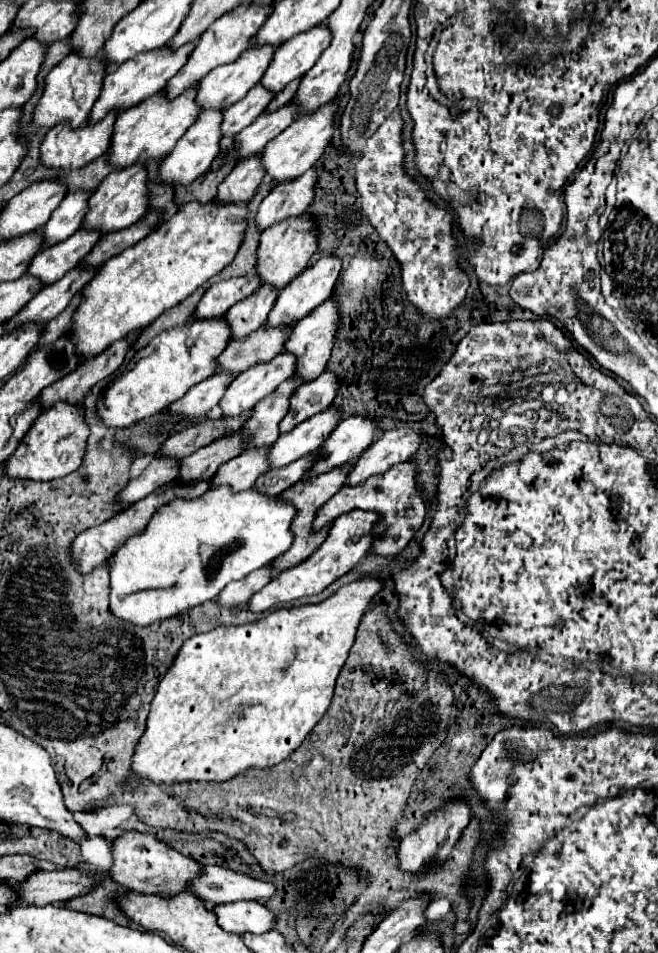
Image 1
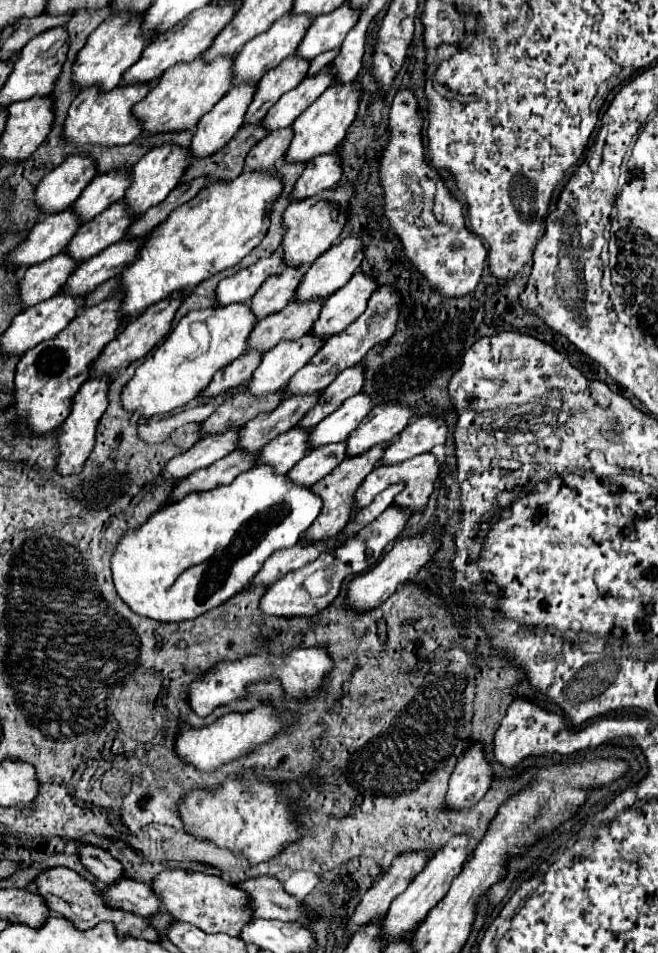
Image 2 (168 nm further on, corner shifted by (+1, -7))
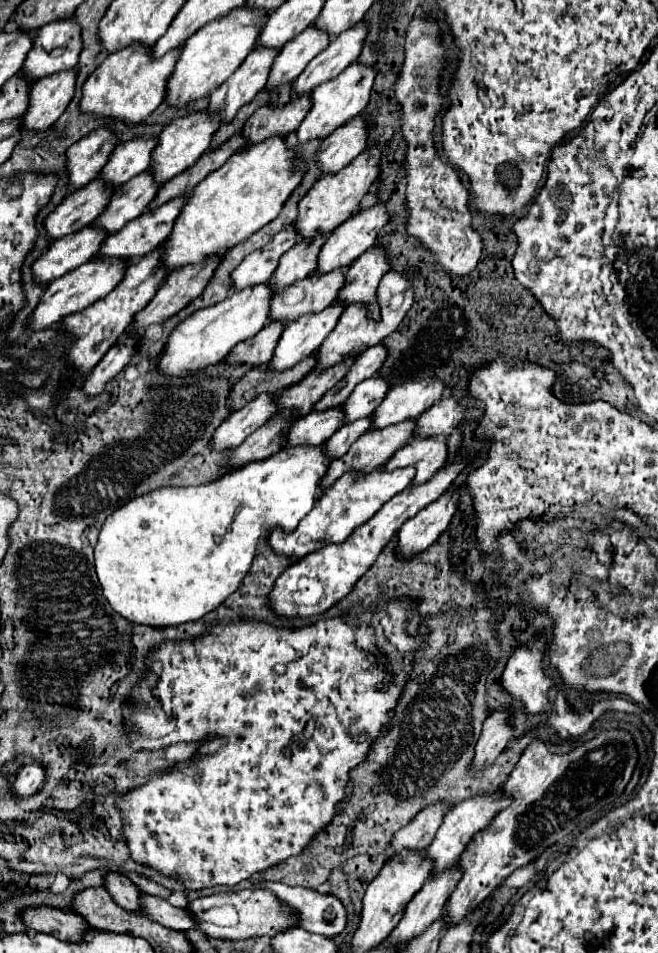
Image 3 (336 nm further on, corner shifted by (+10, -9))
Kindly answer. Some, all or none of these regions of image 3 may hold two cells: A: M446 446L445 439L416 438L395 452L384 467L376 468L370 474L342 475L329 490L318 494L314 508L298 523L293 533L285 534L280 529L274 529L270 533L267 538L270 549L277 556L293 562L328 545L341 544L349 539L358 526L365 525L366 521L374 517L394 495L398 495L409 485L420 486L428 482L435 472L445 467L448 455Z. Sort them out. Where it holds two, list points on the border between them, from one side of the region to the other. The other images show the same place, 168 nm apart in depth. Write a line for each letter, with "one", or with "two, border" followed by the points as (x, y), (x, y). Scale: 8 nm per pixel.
A: two, border (382, 468), (393, 470), (397, 467), (410, 465), (414, 469), (411, 484)

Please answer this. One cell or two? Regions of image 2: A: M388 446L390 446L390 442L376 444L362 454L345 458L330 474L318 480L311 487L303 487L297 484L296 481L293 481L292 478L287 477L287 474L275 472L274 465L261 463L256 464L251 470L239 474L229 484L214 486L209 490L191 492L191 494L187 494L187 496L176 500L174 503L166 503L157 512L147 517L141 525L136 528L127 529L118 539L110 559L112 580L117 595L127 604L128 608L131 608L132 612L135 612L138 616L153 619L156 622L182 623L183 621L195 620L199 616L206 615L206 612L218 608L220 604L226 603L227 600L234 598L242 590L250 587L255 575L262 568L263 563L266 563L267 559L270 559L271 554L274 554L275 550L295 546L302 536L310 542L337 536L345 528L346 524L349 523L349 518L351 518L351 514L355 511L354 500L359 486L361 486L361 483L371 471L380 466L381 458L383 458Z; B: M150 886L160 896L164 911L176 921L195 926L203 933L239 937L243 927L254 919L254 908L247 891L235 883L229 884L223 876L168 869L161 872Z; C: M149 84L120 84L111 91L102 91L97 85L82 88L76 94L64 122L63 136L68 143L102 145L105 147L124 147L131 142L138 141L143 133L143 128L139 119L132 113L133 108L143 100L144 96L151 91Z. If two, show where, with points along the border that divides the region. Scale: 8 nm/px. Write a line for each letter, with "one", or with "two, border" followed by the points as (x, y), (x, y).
A: two, border (310, 487), (319, 496), (322, 504), (318, 514), (303, 535)
B: one
C: one

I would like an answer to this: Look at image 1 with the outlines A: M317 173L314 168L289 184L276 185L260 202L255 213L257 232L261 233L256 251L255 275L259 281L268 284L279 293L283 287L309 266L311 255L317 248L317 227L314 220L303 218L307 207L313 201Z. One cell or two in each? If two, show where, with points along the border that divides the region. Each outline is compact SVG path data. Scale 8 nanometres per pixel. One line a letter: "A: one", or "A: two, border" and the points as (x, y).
A: two, border (302, 218), (287, 218), (266, 228), (261, 233)

